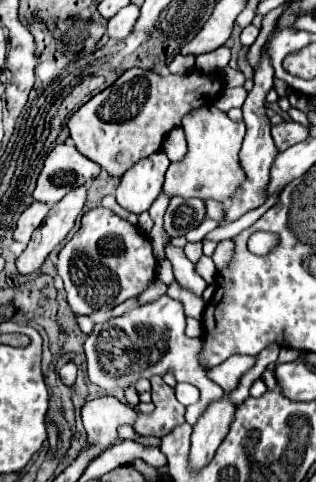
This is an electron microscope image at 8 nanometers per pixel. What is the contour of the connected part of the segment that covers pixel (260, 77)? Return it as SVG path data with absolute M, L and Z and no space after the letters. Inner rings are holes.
M263 48L263 54L261 54L261 64L255 70L253 82L255 82L255 86L253 86L253 90L249 92L249 96L243 104L243 122L247 124L247 134L245 134L245 140L243 140L243 148L239 152L241 154L241 166L247 172L247 180L237 190L237 198L233 198L229 208L225 208L225 222L233 222L233 220L241 218L245 212L249 212L253 208L259 208L265 202L265 198L267 198L265 188L267 188L267 182L269 182L269 170L271 170L271 164L277 156L277 148L275 148L273 138L271 138L271 122L265 114L265 96L273 88L273 70L271 70L271 62L267 62L265 48Z

